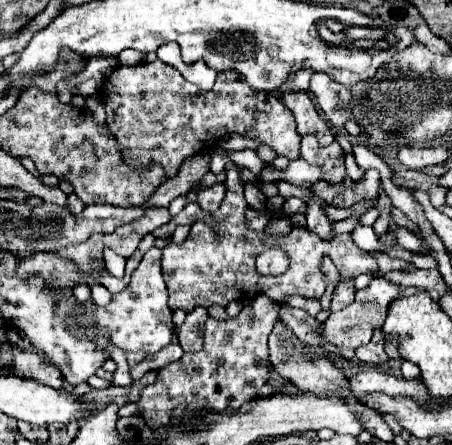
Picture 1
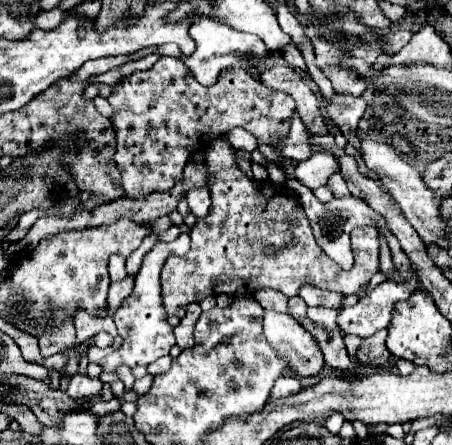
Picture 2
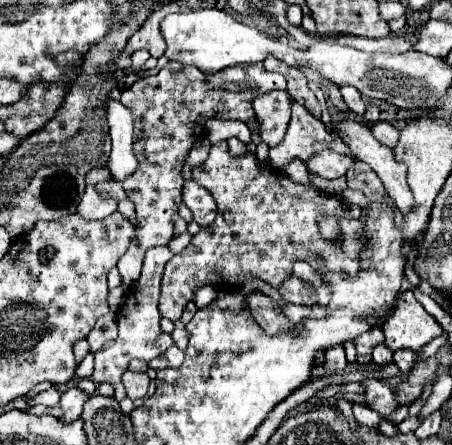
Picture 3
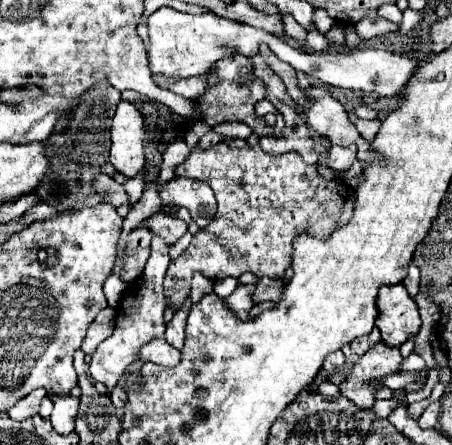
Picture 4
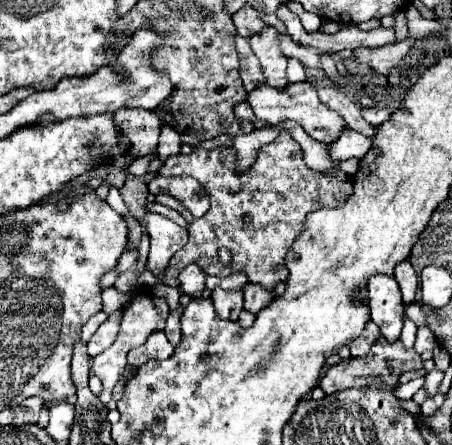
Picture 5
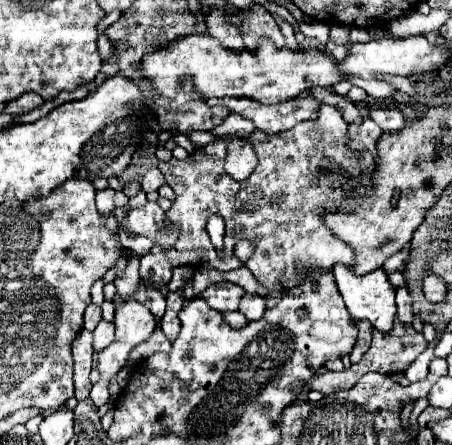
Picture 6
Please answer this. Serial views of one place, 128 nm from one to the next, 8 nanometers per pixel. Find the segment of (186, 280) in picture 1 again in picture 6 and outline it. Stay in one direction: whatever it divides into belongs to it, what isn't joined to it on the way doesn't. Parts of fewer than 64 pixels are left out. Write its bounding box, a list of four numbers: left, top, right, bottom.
[140,104,376,292]

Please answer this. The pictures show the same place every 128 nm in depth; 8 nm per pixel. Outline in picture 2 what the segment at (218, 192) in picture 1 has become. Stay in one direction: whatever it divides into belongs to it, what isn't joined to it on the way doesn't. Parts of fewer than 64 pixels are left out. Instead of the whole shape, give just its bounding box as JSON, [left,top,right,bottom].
[186,188,210,220]

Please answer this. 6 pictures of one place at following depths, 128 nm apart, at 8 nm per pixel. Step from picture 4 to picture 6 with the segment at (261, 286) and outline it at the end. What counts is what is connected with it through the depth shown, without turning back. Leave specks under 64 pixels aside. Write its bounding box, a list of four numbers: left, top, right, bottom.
[238,294,266,322]

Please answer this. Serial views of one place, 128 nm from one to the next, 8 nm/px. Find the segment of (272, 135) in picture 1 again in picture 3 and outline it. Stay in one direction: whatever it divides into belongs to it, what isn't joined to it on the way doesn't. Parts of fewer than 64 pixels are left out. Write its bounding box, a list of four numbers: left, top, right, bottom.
[118,62,286,286]

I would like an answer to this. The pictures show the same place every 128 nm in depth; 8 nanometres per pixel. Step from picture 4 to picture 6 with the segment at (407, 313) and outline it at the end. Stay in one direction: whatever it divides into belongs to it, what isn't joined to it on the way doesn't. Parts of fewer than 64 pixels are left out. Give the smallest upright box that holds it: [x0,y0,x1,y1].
[332,264,396,332]

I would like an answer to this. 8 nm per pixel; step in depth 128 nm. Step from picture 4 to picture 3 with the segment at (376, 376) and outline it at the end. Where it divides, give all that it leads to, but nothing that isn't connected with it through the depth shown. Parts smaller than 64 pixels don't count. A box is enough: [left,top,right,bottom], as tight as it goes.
[374,344,392,366]

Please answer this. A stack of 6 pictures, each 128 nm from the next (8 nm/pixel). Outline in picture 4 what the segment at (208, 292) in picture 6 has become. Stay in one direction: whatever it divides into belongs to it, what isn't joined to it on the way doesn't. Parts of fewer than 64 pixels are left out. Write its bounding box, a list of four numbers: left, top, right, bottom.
[224,284,254,320]

